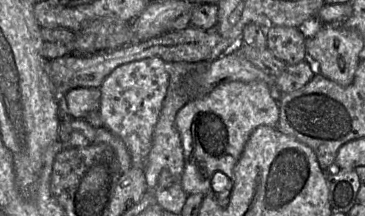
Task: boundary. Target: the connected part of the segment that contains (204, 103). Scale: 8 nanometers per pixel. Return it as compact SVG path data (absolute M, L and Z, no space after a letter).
M266 81L222 82L208 94L189 100L178 111L175 124L180 134L185 162L181 183L187 195L210 194L211 180L216 172L222 172L231 179L234 167L252 132L259 126L277 127L279 105L273 89Z

